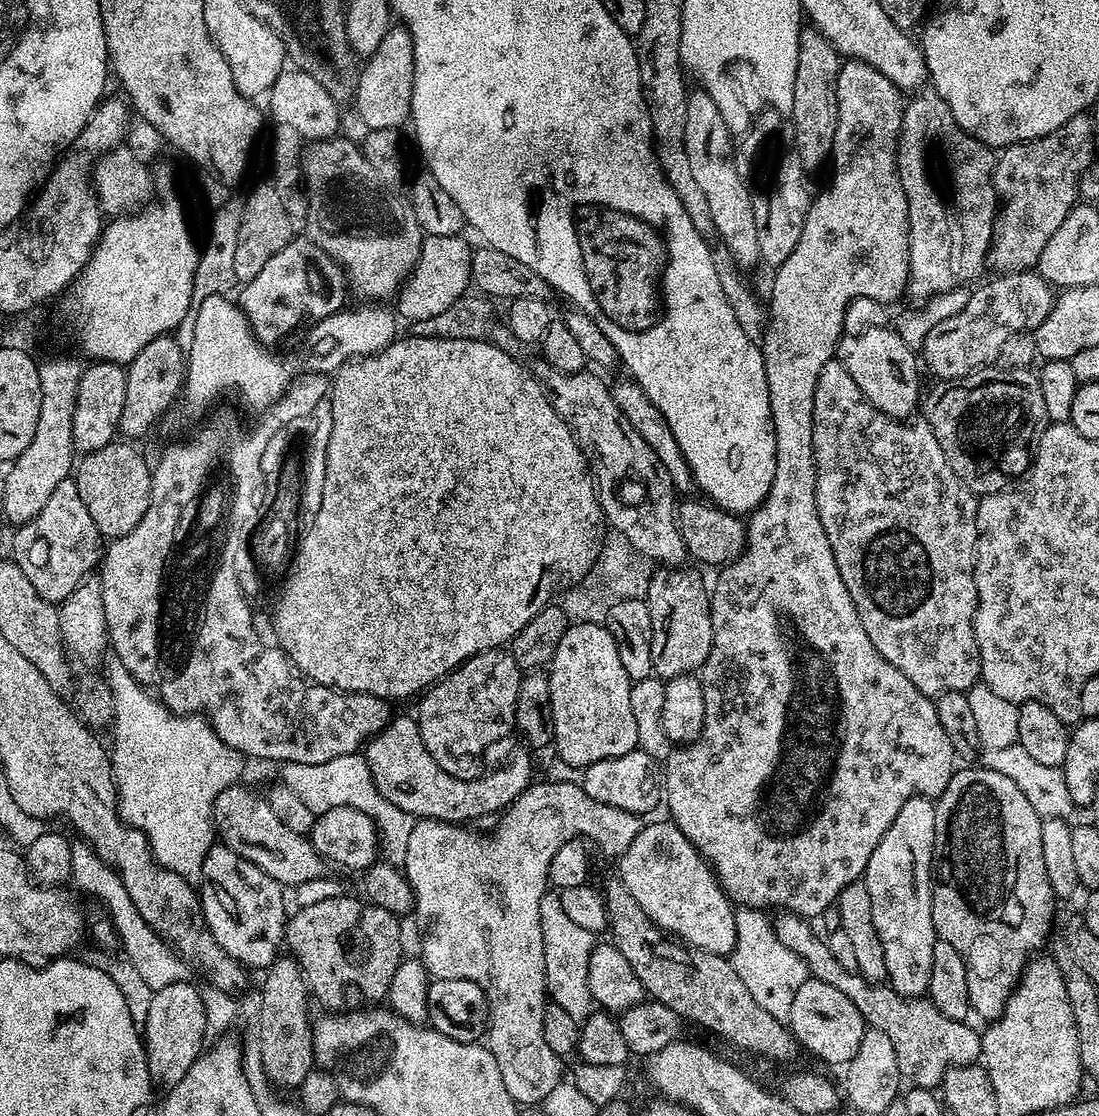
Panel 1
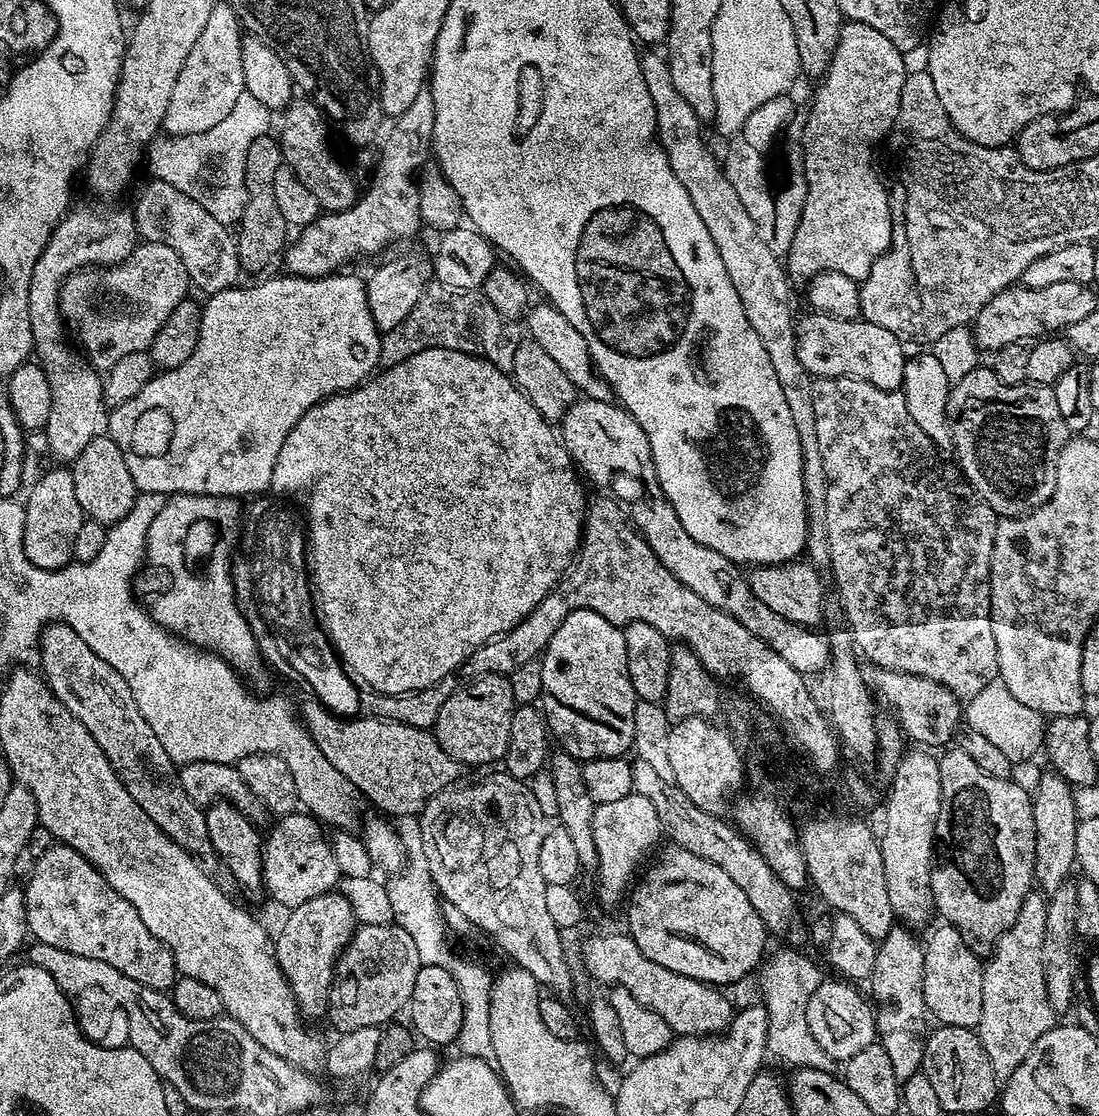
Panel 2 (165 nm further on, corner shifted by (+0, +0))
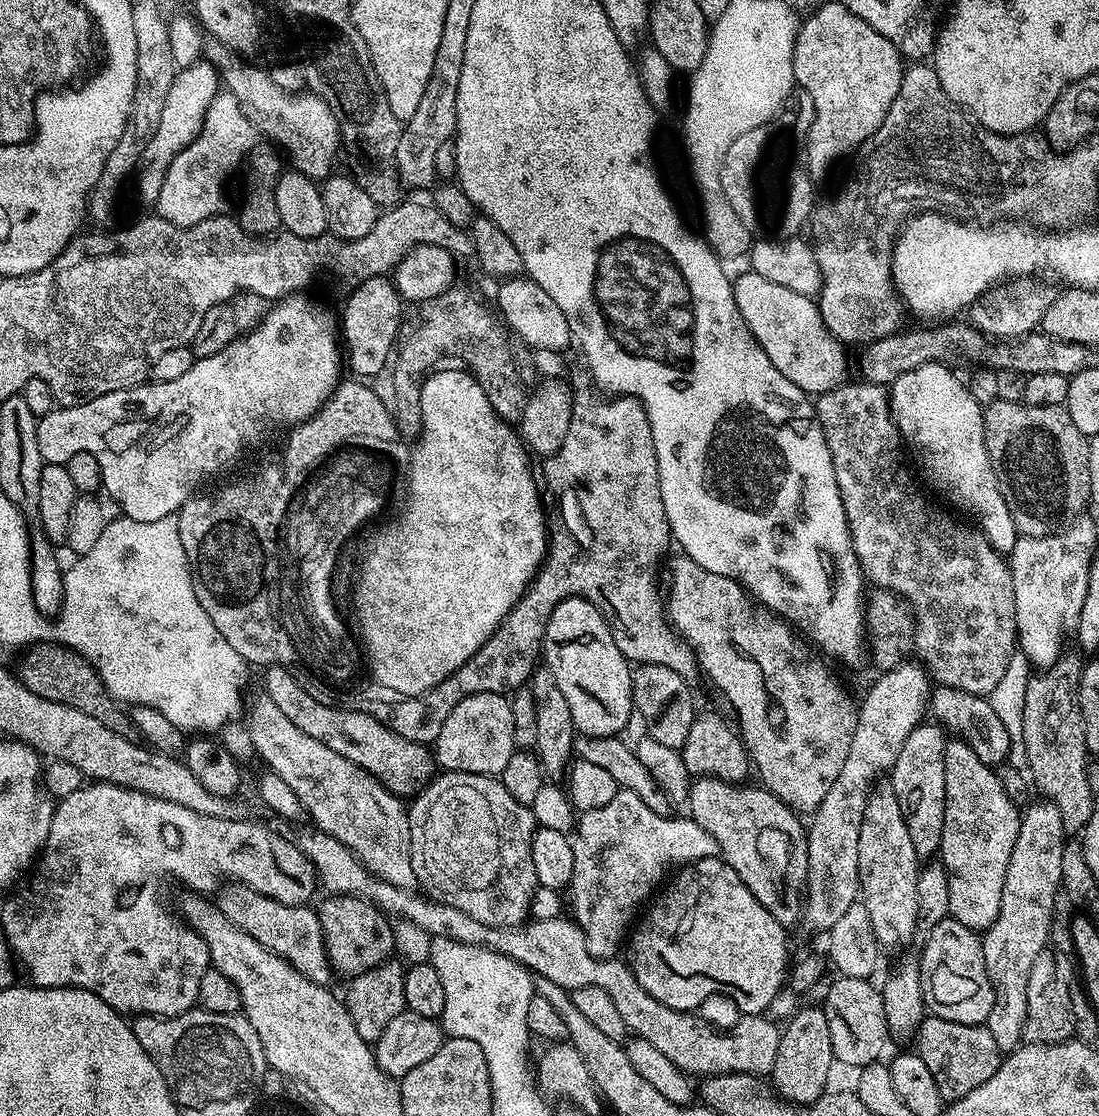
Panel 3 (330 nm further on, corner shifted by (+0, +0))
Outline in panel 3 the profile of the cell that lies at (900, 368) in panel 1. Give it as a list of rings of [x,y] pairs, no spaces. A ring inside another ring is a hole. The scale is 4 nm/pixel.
[[[751,270],[735,277],[732,289],[742,322],[746,322],[750,334],[766,350],[766,358],[774,362],[782,378],[790,378],[794,386],[809,394],[829,392],[849,379],[845,345],[823,324],[820,307],[813,297],[794,294],[794,290],[786,290],[786,286],[769,282]]]

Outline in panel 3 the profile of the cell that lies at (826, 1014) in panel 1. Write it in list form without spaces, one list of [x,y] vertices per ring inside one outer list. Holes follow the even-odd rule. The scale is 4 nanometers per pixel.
[[[840,976],[832,984],[828,997],[822,1001],[826,1022],[830,1022],[832,1055],[837,1061],[849,1064],[854,1070],[861,1070],[877,1063],[884,1052],[884,1043],[890,1037],[890,1029],[883,1009],[884,997],[881,989],[872,985],[871,979],[859,980]]]

